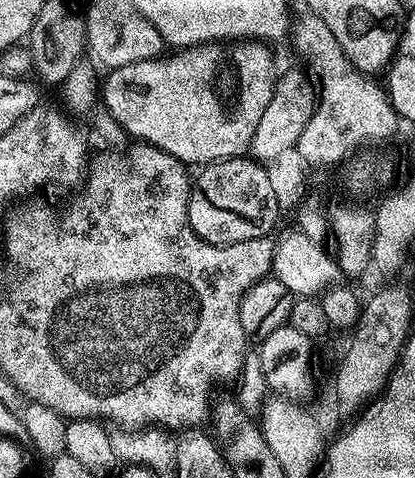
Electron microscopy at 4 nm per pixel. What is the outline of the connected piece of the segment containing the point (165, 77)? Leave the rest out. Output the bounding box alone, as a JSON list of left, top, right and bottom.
[99,38,279,166]

